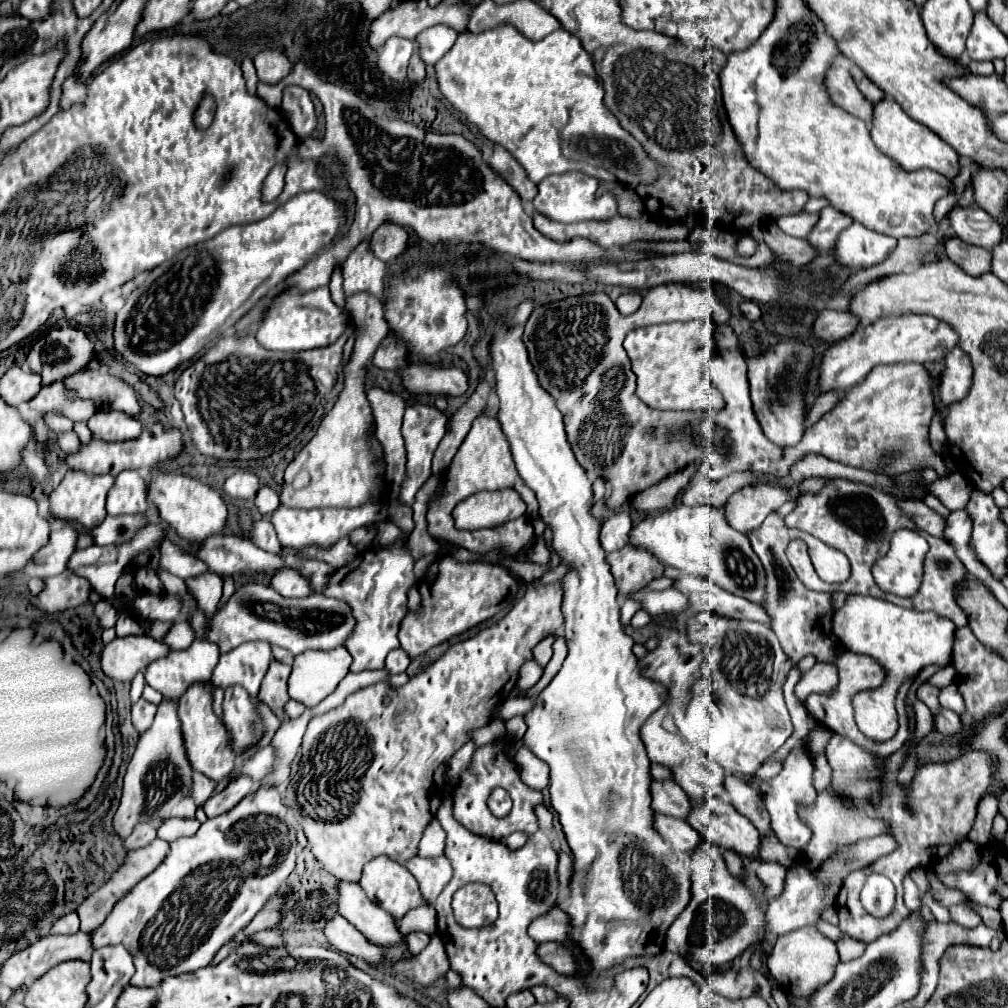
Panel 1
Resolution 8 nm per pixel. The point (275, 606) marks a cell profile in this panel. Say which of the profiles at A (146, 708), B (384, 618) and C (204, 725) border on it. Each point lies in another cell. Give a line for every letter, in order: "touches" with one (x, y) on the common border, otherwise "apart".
A: apart
B: touches (350, 610)
C: apart

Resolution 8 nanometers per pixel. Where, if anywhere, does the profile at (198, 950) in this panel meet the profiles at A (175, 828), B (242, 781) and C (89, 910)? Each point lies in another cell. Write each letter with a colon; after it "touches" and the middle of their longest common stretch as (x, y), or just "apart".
A: touches (186, 835)
B: touches (232, 807)
C: touches (130, 889)

